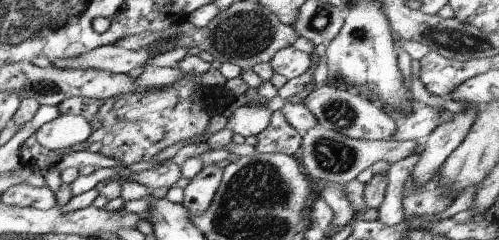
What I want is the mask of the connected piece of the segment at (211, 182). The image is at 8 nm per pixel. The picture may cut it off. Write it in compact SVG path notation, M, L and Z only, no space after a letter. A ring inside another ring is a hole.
M215 164L203 166L182 188L182 203L189 214L202 214L219 187L224 169Z

